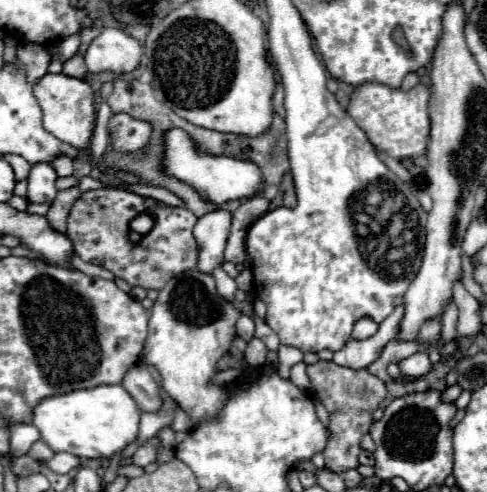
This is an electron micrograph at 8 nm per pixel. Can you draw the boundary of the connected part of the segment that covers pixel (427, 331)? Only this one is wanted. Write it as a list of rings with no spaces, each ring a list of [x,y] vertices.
[[[434,318],[434,320],[428,320],[428,322],[422,326],[418,340],[426,342],[426,344],[428,344],[428,342],[430,342],[430,344],[436,344],[438,334],[440,334],[440,318]]]

